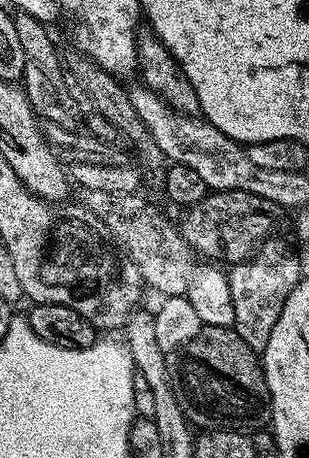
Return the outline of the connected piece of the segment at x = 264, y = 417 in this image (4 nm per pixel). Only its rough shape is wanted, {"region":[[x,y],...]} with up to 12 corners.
{"region":[[204,325],[168,356],[196,430],[271,424],[260,358],[234,327]]}

